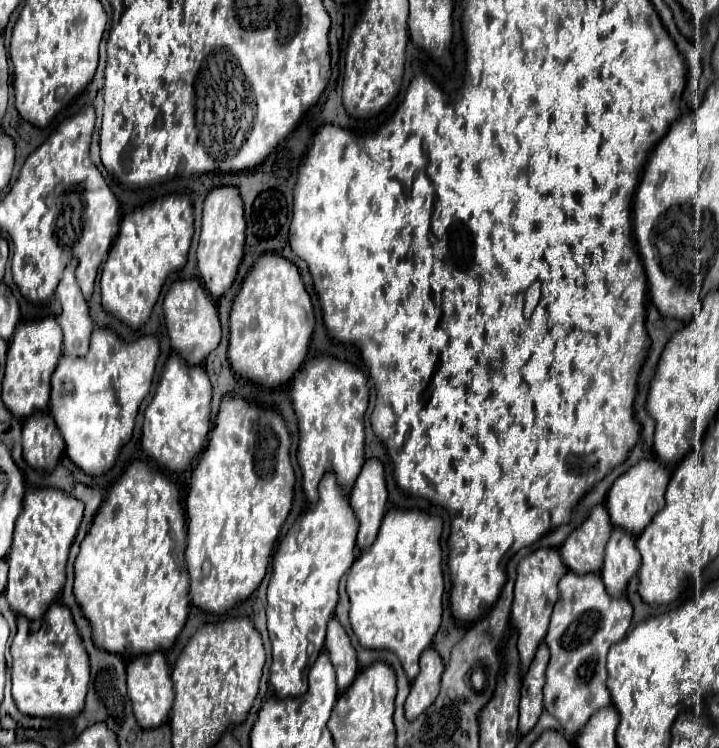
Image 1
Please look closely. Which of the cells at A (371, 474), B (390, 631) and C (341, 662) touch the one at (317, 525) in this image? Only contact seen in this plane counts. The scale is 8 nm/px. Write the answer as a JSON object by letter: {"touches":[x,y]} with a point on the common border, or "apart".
{"A":{"touches":[357,519]},"B":{"touches":[352,563]},"C":{"touches":[326,632]}}

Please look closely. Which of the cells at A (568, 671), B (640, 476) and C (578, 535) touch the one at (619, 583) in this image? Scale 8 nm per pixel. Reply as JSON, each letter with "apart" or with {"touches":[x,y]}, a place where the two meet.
{"A":{"touches":[606,589]},"B":{"touches":[626,530]},"C":{"touches":[604,549]}}

